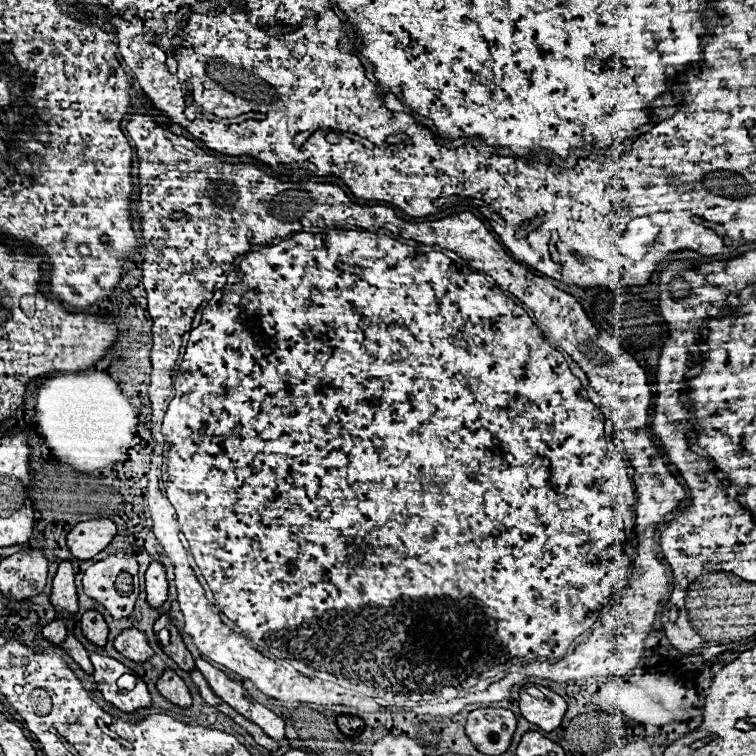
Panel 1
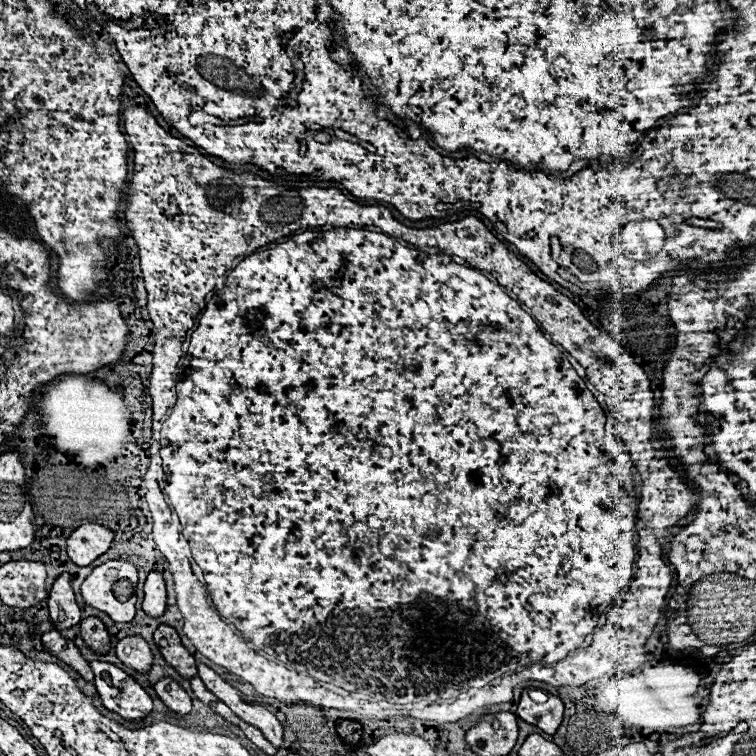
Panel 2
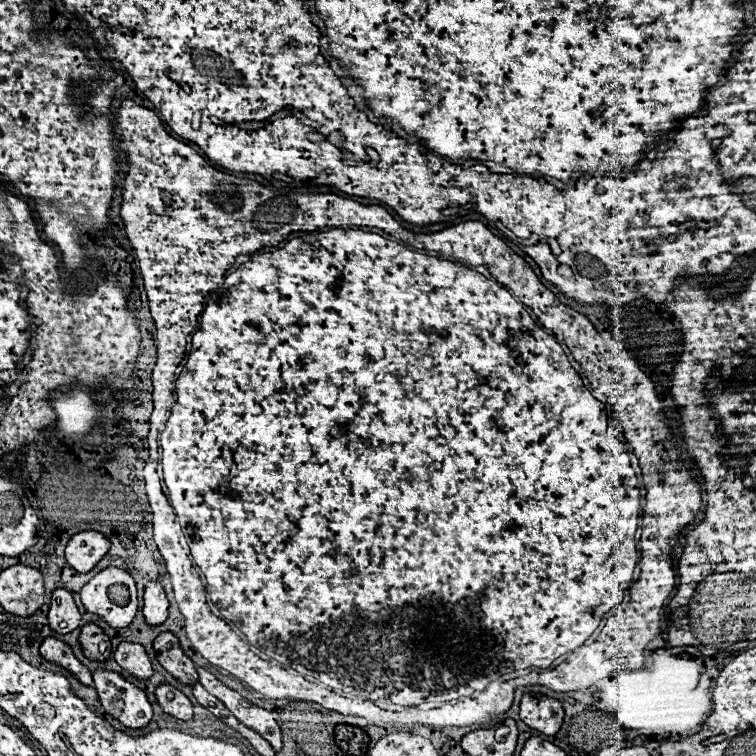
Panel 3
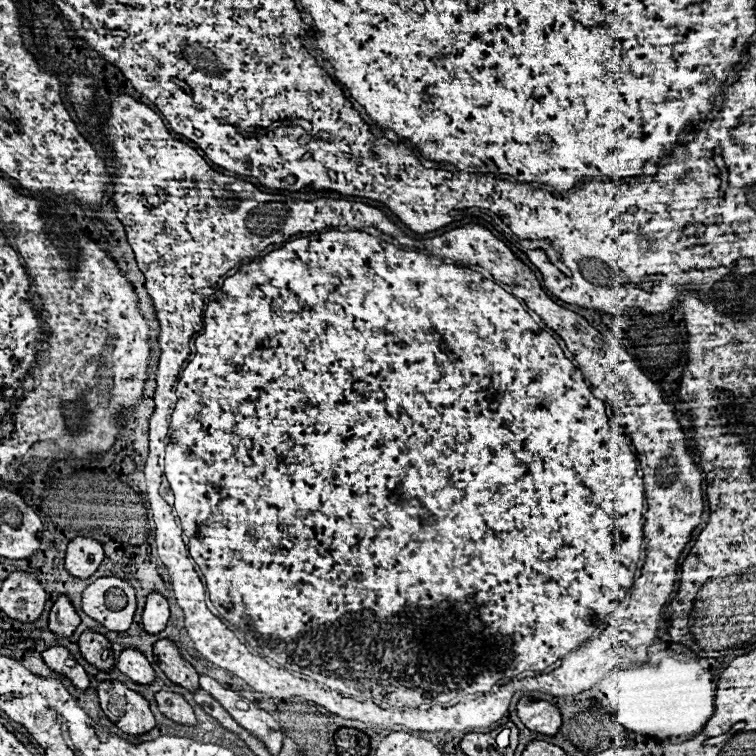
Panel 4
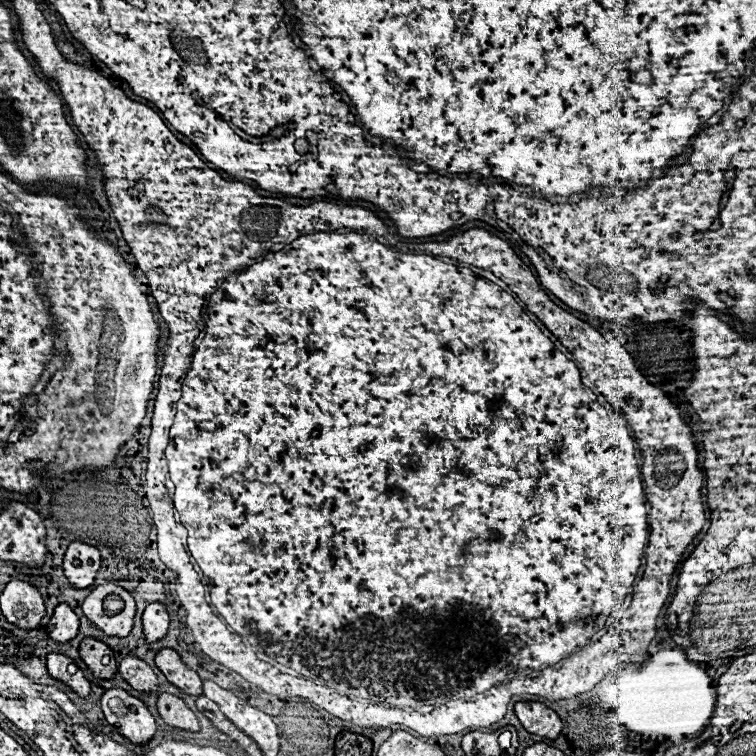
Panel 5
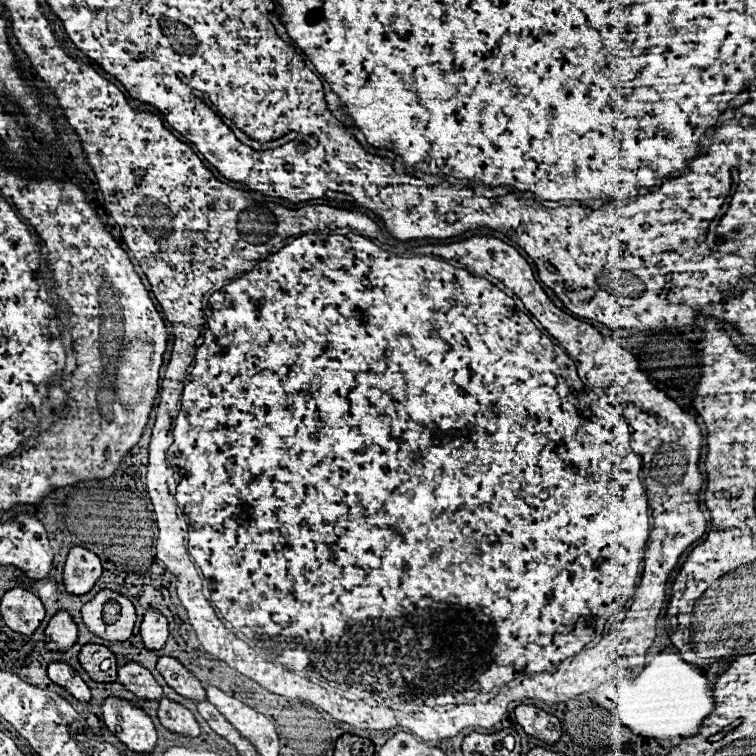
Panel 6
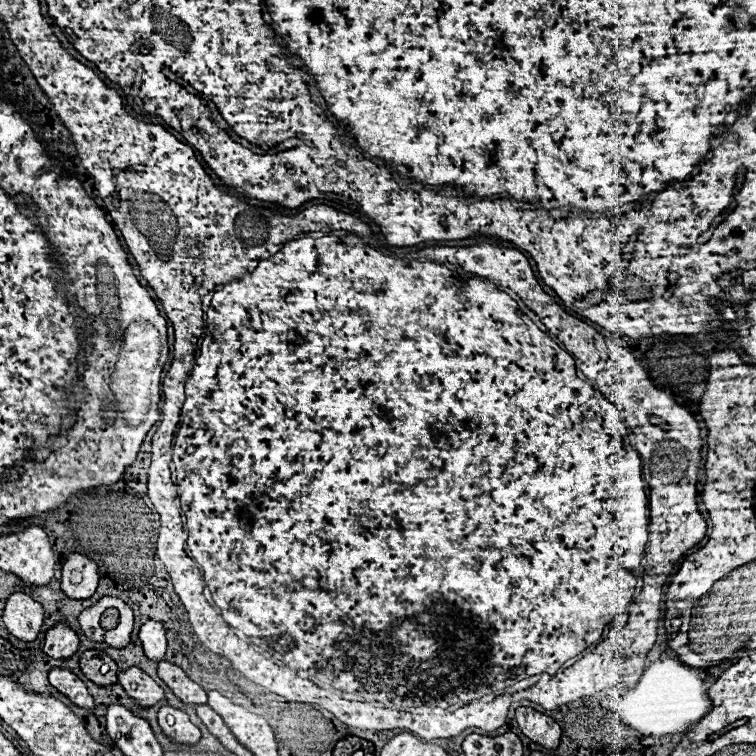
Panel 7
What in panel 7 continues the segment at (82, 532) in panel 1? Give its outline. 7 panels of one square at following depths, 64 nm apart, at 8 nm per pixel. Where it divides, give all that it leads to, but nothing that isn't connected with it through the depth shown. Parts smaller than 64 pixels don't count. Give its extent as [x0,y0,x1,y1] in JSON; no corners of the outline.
[62,554,98,600]

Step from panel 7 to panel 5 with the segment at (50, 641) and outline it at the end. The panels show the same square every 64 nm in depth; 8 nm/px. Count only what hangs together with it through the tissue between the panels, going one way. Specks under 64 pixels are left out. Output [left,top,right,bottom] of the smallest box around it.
[48,604,78,642]

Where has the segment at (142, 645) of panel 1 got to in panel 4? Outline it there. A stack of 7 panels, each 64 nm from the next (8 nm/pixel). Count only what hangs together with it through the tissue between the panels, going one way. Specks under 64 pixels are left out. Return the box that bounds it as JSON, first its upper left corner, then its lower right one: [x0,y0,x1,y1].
[118,650,156,684]

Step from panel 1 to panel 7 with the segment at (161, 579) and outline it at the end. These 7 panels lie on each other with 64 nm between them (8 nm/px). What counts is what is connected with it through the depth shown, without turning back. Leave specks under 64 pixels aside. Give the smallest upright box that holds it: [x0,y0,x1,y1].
[138,620,166,662]

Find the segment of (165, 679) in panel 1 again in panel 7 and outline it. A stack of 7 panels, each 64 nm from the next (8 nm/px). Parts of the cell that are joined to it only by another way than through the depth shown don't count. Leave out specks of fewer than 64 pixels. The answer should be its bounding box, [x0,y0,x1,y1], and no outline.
[158,706,200,744]

